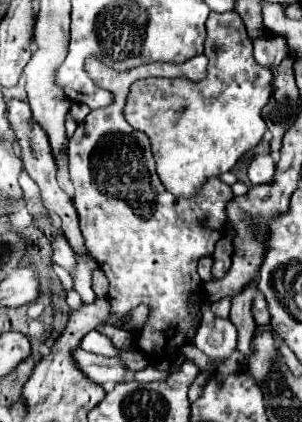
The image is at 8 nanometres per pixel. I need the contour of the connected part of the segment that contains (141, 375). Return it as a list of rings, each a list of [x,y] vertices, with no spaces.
[[[149,364],[147,368],[138,371],[134,374],[134,378],[138,382],[152,382],[152,381],[160,381],[164,380],[168,377],[170,371],[160,371],[153,365]]]

